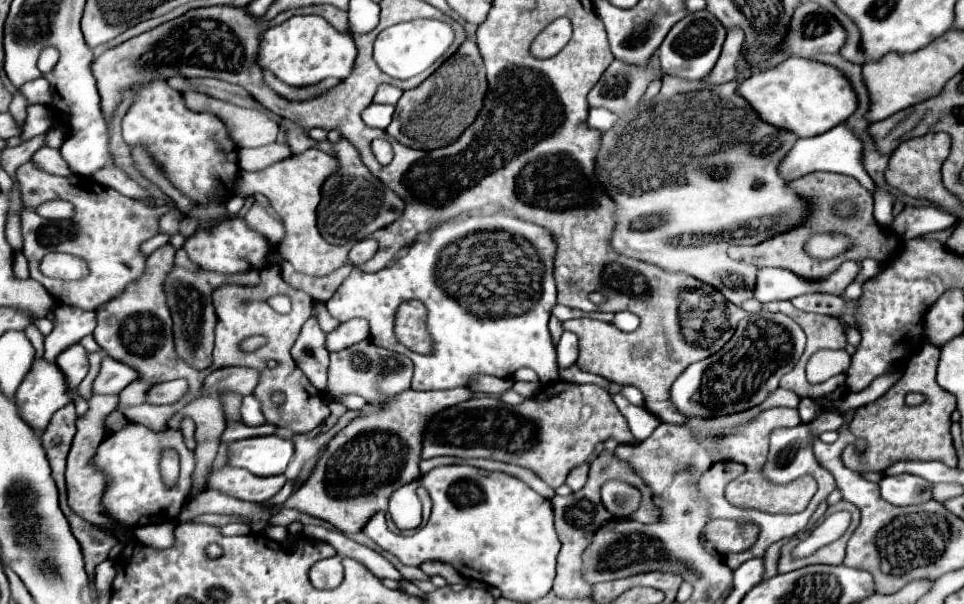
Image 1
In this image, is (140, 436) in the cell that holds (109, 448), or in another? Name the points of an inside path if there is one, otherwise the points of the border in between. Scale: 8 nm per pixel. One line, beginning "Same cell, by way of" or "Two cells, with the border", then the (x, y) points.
Same cell, by way of (125, 448)

